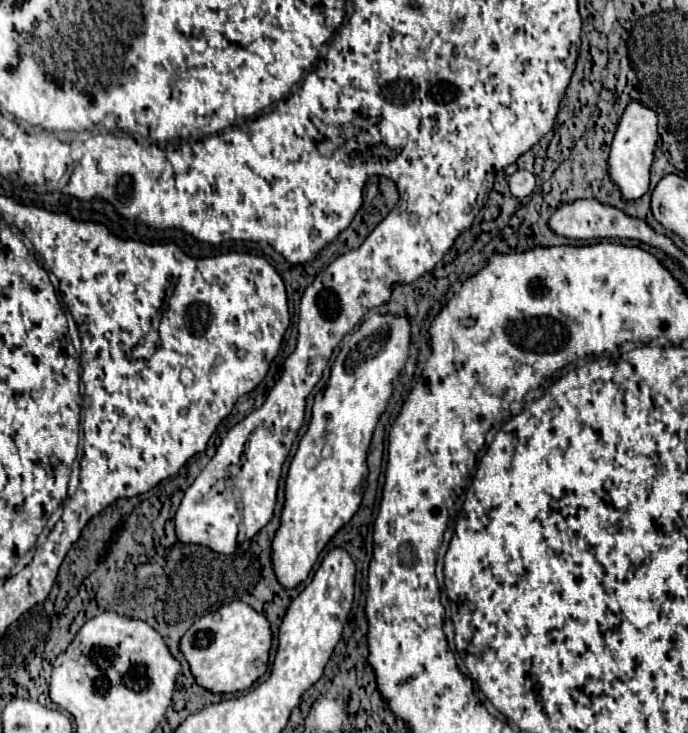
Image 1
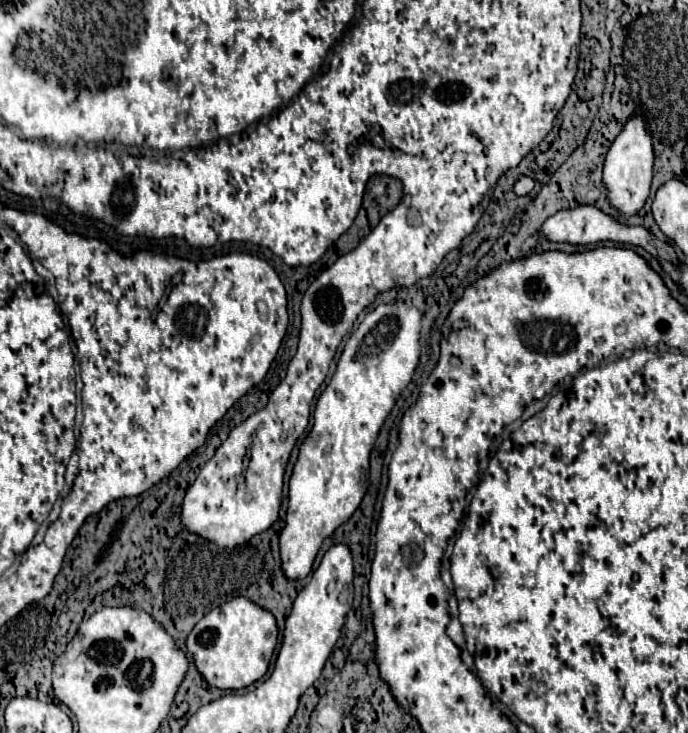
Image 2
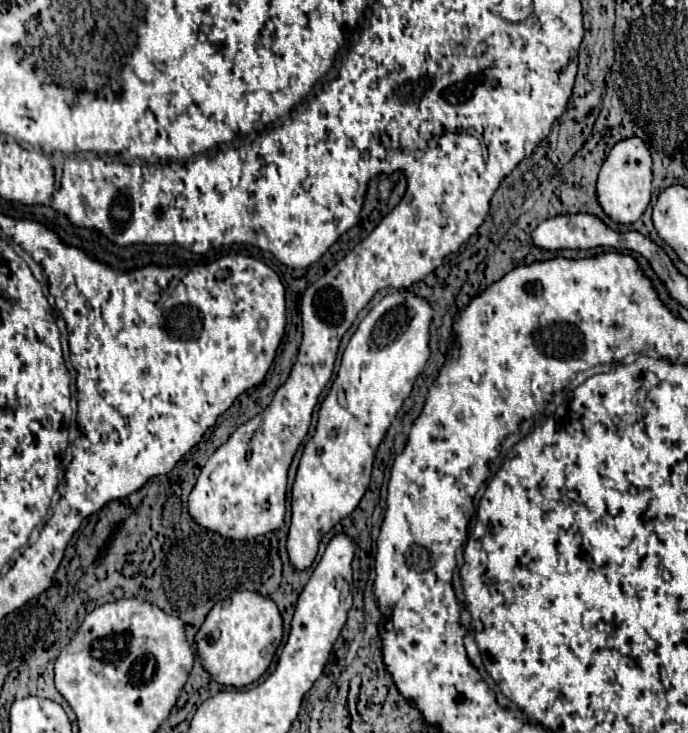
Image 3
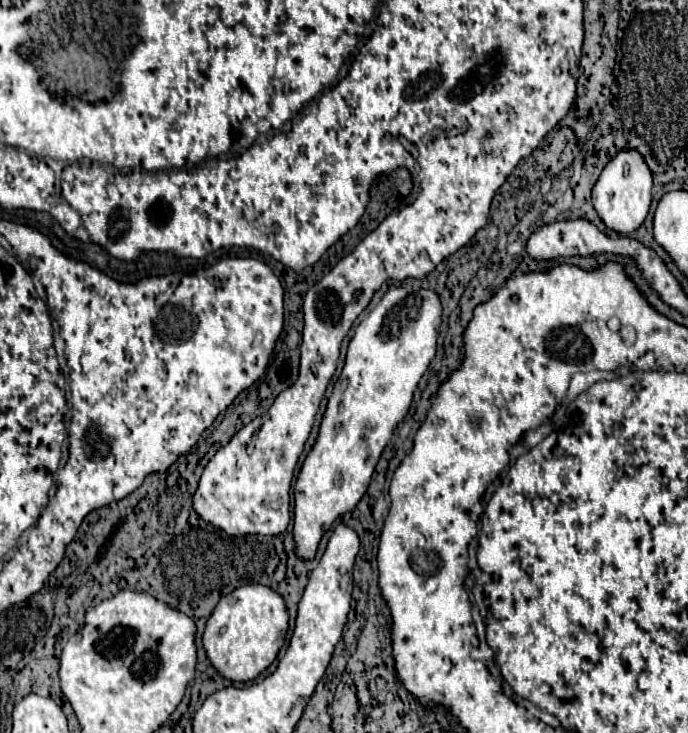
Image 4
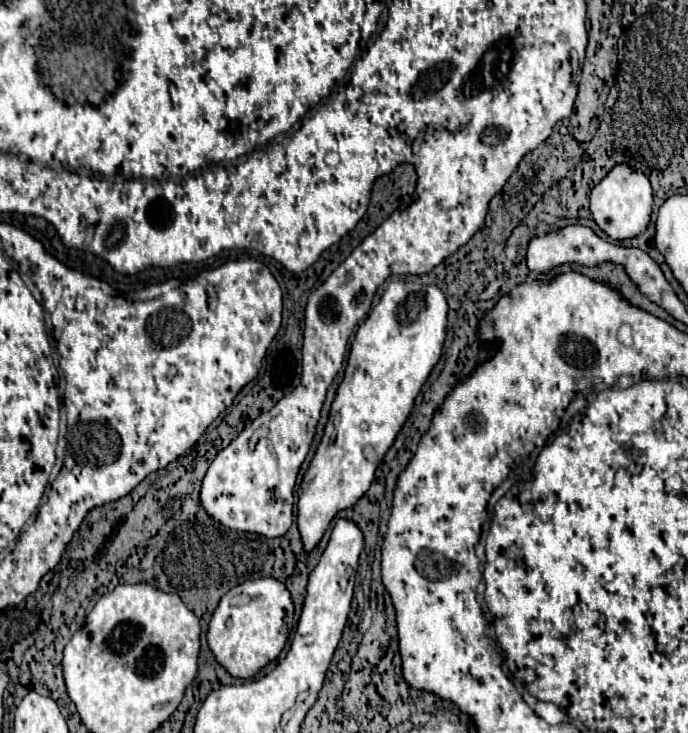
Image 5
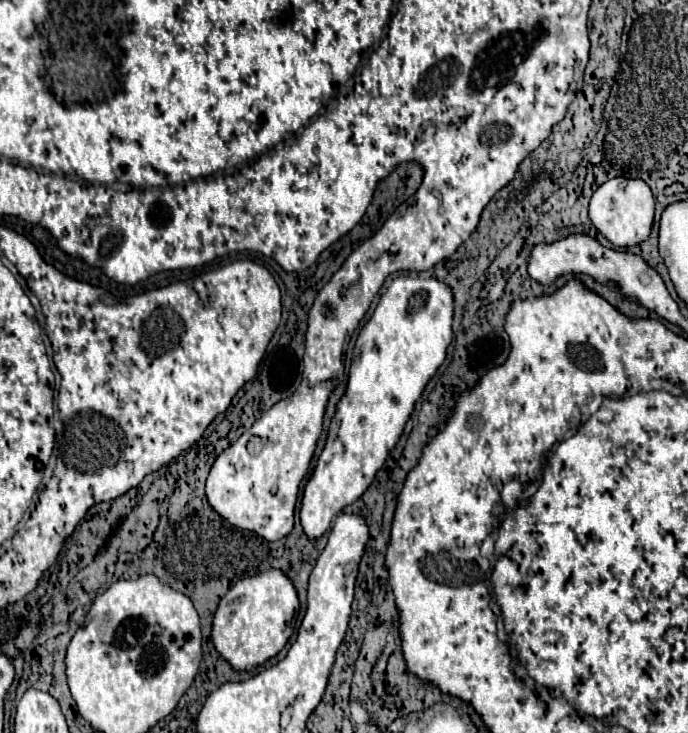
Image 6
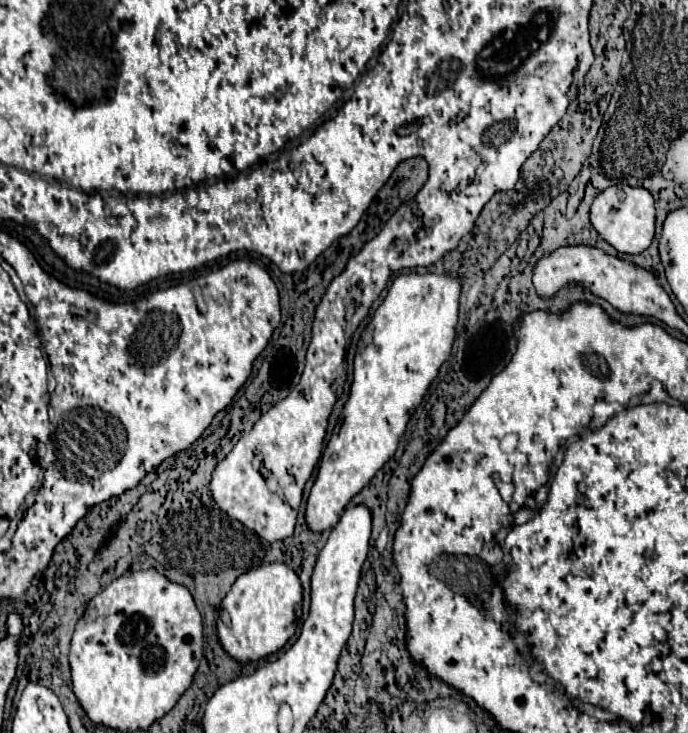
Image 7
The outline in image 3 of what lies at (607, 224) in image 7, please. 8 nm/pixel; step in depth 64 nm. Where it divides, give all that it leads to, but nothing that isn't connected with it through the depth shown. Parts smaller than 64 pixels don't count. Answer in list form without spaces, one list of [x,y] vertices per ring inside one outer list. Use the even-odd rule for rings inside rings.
[[[630,136],[614,144],[598,174],[598,200],[604,212],[620,224],[636,222],[652,196],[652,156],[640,136]]]

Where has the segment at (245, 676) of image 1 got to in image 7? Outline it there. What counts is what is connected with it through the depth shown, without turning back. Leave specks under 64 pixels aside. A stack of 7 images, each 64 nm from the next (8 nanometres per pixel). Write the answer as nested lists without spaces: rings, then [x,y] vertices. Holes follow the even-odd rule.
[[[282,562],[264,564],[242,574],[220,604],[216,622],[218,640],[224,652],[238,662],[262,660],[278,652],[296,632],[296,618],[302,604],[302,586],[294,570]]]

